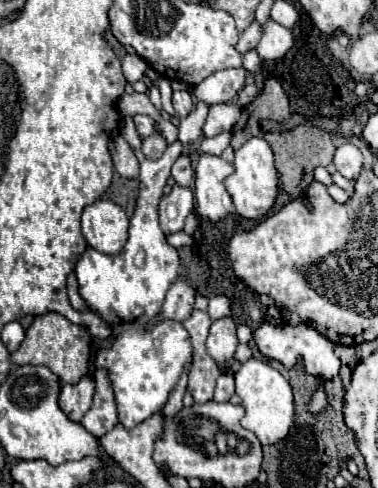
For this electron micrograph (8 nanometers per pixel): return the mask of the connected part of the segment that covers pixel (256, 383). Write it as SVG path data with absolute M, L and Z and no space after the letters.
M256 358L244 362L234 378L236 378L236 394L242 398L242 406L246 410L240 422L242 428L254 432L262 446L276 444L282 438L286 438L294 420L294 400L292 400L292 388L288 380L268 362Z

